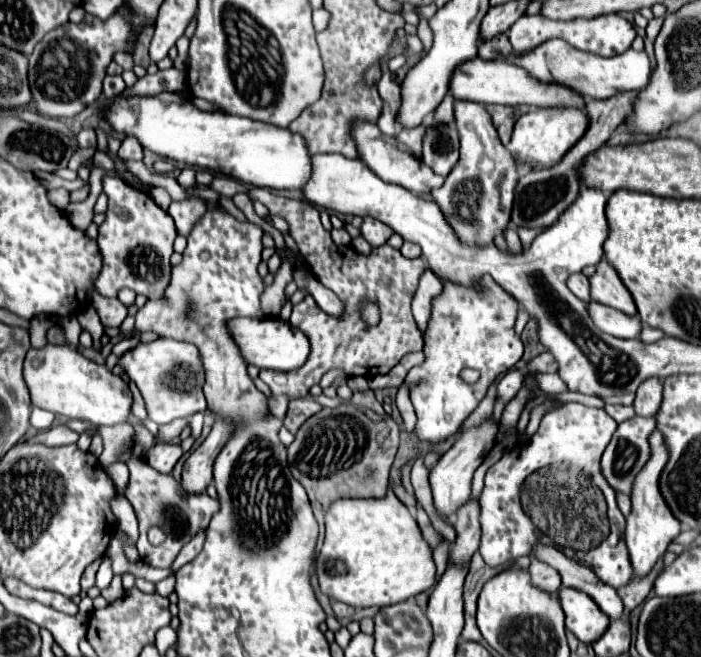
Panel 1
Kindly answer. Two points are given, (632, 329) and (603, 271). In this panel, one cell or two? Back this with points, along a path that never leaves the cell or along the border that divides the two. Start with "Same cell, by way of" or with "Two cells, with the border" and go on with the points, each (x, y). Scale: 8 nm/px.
Two cells, with the border (591, 301), (604, 304), (605, 306), (610, 306), (611, 308), (614, 308), (615, 310), (620, 310), (621, 312), (628, 314), (629, 316), (638, 315)

